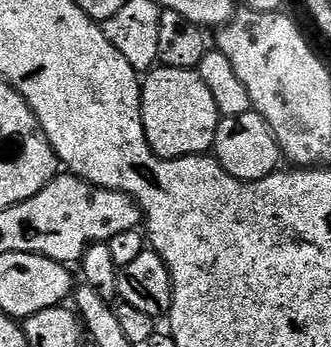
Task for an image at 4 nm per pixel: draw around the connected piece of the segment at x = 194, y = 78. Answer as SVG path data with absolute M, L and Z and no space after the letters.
M159 65L146 72L141 86L143 128L157 158L184 159L190 155L207 155L214 148L221 116L217 101L213 101L198 70L186 71Z

